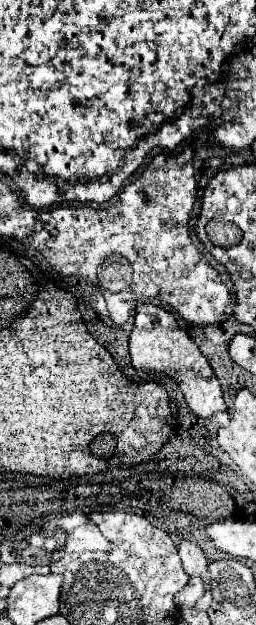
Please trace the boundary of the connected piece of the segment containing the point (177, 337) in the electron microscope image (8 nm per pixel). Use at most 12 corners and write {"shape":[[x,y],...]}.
{"shape":[[139,304],[135,370],[167,372],[201,418],[225,410],[219,380],[171,312]]}

